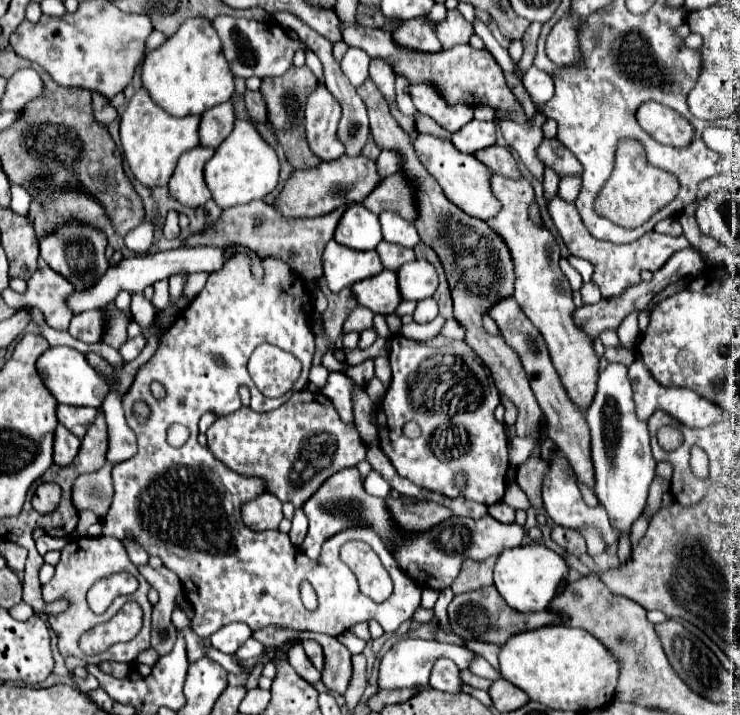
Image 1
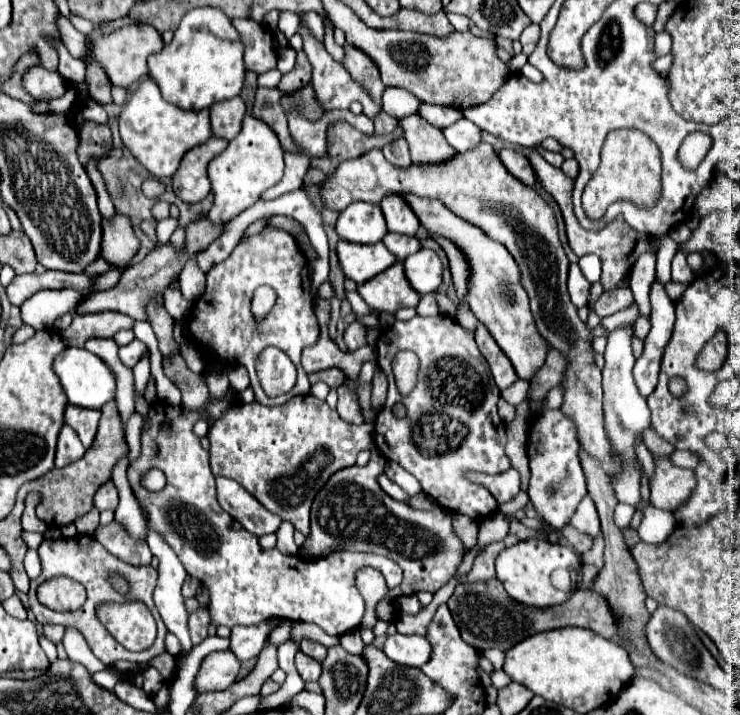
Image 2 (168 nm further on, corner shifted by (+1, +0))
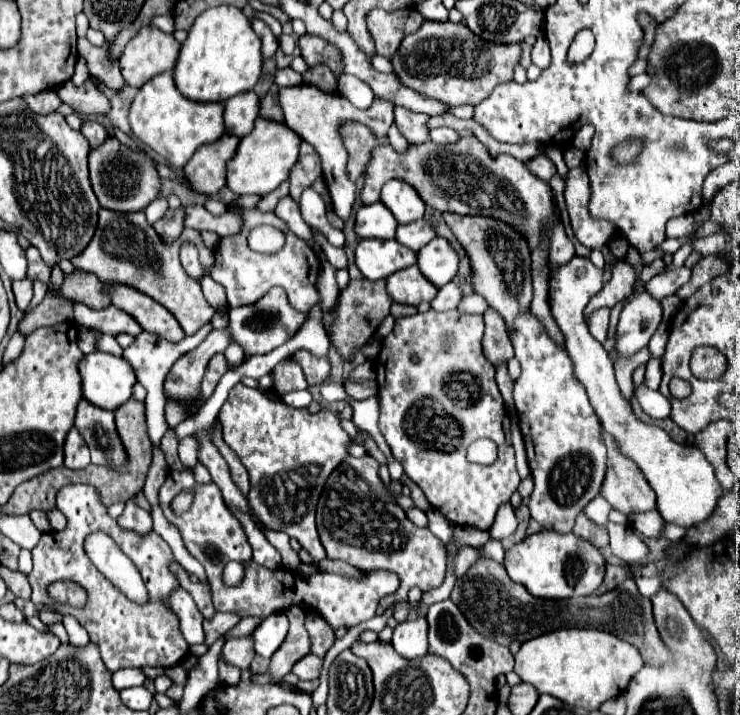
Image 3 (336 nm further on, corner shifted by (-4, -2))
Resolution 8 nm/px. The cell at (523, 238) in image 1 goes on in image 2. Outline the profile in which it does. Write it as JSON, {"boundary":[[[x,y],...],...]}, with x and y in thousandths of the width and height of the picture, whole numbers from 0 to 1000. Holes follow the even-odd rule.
{"boundary":[[[650,200],[634,214],[620,214],[615,222],[596,231],[555,231],[550,236],[528,231],[518,220],[515,208],[504,208],[482,222],[461,228],[450,245],[442,245],[439,253],[431,256],[434,281],[447,295],[464,295],[477,281],[512,284],[528,270],[561,270],[599,281],[615,301],[631,312],[639,312],[642,317],[650,317],[655,329],[682,343],[693,362],[699,362],[699,371],[704,373],[704,399],[718,418],[718,438],[728,466],[745,485],[766,499],[766,513],[758,530],[758,536],[764,536],[764,561],[758,575],[774,586],[785,622],[815,648],[820,662],[828,662],[834,656],[834,645],[826,639],[823,617],[815,600],[812,516],[801,499],[801,469],[782,446],[780,429],[769,424],[766,359],[755,340],[747,292],[720,262],[712,262],[688,245],[672,222],[669,208],[658,200]]]}

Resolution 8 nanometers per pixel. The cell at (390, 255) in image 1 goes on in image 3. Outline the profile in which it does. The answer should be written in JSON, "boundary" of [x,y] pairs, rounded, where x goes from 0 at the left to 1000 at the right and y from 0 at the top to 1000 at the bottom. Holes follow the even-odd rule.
{"boundary":[[[576,306],[557,309],[554,315],[538,315],[538,320],[535,320],[535,334],[543,343],[554,345],[557,351],[568,351],[586,331],[589,331],[589,326]]]}

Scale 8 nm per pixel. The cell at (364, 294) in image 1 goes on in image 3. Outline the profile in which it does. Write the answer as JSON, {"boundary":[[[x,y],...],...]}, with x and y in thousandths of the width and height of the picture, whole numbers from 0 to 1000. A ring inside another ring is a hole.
{"boundary":[[[565,371],[535,379],[522,393],[524,393],[524,410],[535,424],[568,427],[570,421],[584,421],[592,410],[592,404],[581,399],[576,387],[570,387]]]}

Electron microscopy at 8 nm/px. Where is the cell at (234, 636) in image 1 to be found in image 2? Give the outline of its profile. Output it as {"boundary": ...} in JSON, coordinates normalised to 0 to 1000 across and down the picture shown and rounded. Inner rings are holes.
{"boundary":[[[358,869],[358,871],[350,871],[350,874],[342,874],[342,877],[315,877],[312,880],[312,910],[320,916],[323,924],[334,924],[339,919],[347,919],[355,908],[355,899],[358,894],[364,891],[366,880],[374,874],[377,869]]]}

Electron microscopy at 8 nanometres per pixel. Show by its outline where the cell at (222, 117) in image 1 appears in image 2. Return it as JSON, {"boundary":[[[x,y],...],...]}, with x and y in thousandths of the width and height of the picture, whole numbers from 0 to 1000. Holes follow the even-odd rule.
{"boundary":[[[326,136],[307,138],[282,150],[285,155],[285,180],[291,192],[315,194],[326,183],[326,172],[331,164],[331,144]]]}

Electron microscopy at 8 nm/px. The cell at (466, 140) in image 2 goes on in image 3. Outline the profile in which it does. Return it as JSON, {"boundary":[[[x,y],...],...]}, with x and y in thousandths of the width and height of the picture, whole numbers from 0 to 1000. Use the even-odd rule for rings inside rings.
{"boundary":[[[592,178],[581,183],[581,192],[586,200],[614,200],[619,194],[619,186],[605,178]]]}

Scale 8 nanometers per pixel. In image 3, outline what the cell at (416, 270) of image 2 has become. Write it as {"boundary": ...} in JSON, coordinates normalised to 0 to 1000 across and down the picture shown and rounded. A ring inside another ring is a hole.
{"boundary":[[[586,331],[576,345],[565,351],[568,379],[589,401],[608,396],[616,387],[619,368],[622,359],[616,348],[600,331]]]}

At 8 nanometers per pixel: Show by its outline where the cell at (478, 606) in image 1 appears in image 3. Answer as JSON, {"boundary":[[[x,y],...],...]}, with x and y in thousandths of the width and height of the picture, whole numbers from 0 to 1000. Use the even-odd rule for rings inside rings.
{"boundary":[[[646,782],[627,807],[622,807],[611,824],[608,838],[622,849],[630,860],[635,874],[657,891],[665,891],[676,902],[689,902],[692,897],[716,897],[727,888],[762,880],[762,877],[797,877],[830,885],[838,894],[846,894],[857,905],[862,905],[870,927],[876,930],[895,930],[905,924],[905,910],[895,899],[884,863],[878,838],[865,832],[857,810],[846,810],[830,827],[816,832],[795,832],[781,838],[727,838],[716,832],[705,818],[695,815],[681,790],[670,787],[668,782]]]}

